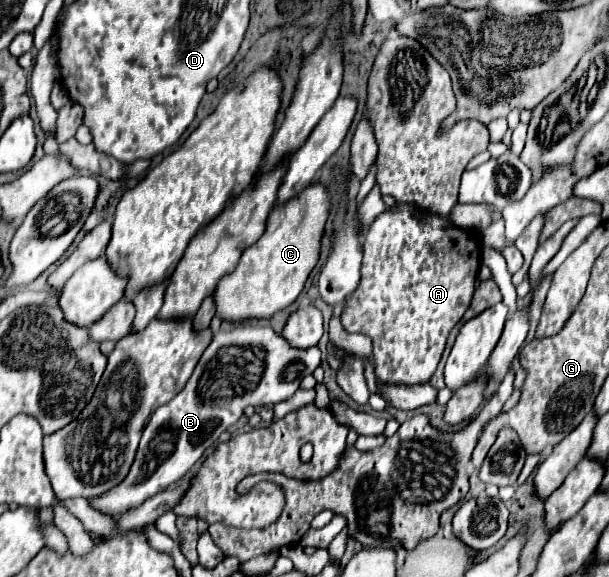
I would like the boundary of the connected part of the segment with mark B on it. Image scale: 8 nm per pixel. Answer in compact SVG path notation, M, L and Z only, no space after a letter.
M256 326L220 330L202 354L186 386L176 394L176 398L152 414L144 428L128 478L100 498L92 498L90 504L106 514L118 514L140 506L146 498L182 480L184 474L202 458L204 450L210 448L224 430L240 420L246 406L272 408L274 404L290 398L300 388L302 378L312 374L318 366L318 346L296 350L272 328L260 328L258 332Z

